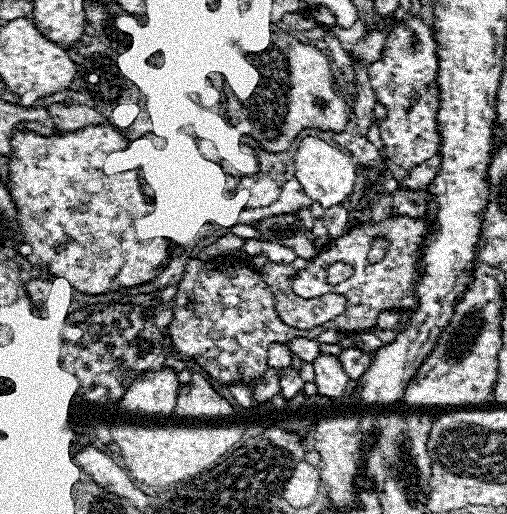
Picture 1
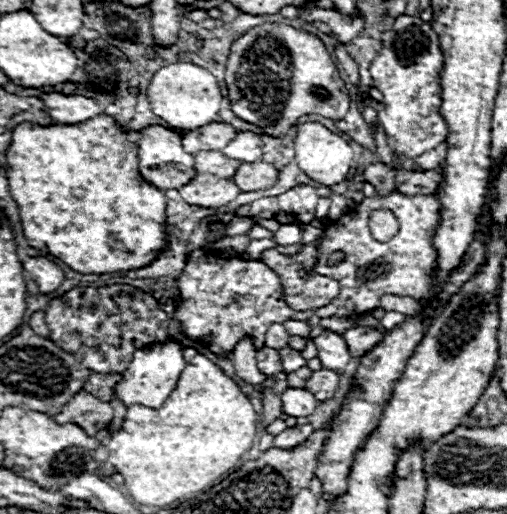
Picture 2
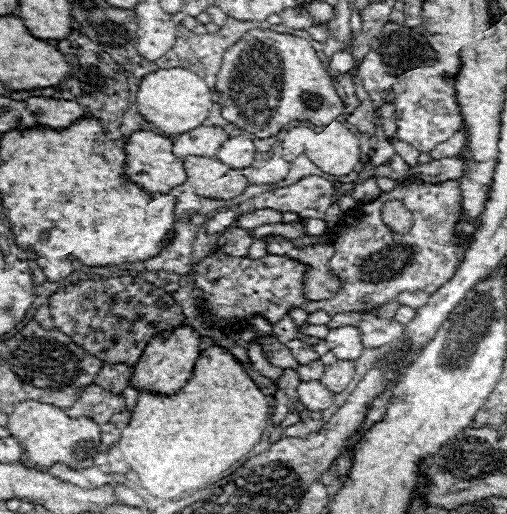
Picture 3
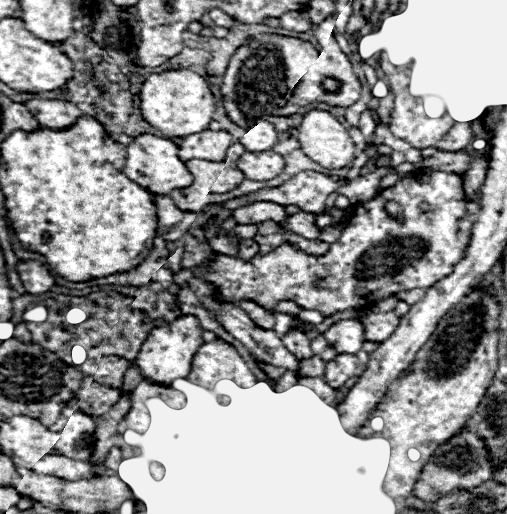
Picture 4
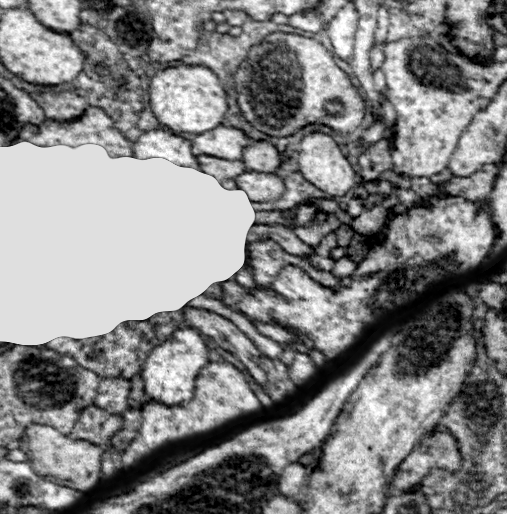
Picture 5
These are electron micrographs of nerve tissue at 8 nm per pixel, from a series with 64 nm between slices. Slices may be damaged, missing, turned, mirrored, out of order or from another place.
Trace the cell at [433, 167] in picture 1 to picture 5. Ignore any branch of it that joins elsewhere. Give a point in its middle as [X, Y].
[484, 143]

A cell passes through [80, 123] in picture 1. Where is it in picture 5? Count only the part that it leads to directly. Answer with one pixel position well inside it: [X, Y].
[57, 107]

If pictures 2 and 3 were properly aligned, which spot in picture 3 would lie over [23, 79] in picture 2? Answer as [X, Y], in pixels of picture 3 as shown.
[12, 85]

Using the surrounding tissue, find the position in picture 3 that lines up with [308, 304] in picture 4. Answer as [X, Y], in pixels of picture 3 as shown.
[312, 308]

